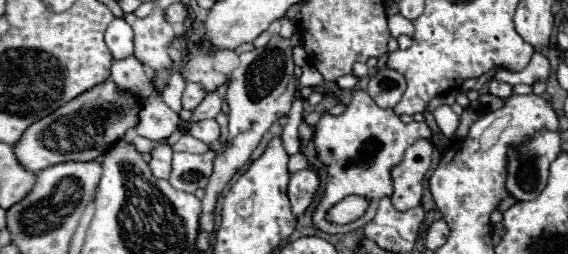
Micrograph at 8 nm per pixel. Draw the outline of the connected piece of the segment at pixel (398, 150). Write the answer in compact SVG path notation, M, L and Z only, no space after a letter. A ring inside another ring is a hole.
M354 90L352 102L346 106L346 110L338 116L322 114L316 126L312 126L314 132L314 146L318 152L318 158L326 166L326 188L324 196L320 198L316 210L312 212L312 222L320 232L326 234L344 234L362 228L376 216L378 200L392 194L392 168L402 162L402 156L410 144L414 144L418 138L430 138L430 128L426 122L410 122L404 124L390 108L380 108L376 102L368 96L366 90ZM350 194L360 194L370 200L370 206L362 218L356 222L350 222L346 226L334 226L326 222L326 212L332 204L340 202L342 198Z

